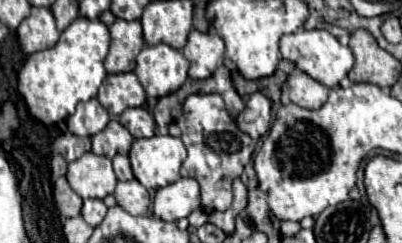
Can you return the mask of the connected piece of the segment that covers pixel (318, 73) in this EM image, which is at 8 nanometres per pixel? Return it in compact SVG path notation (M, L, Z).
M302 30L294 34L286 34L280 40L280 52L286 60L294 62L296 68L318 80L320 84L334 88L338 86L344 78L348 78L352 66L354 66L354 54L348 46L342 46L336 36L332 36L328 30Z

